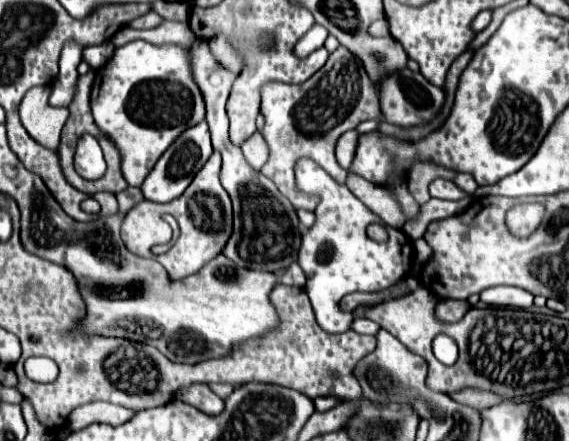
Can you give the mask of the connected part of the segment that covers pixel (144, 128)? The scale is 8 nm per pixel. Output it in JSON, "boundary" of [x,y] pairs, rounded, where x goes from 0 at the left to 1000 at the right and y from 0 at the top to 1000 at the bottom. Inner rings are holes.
{"boundary":[[[232,93],[218,107],[200,116],[200,129],[176,156],[169,156],[169,179],[158,215],[158,243],[172,293],[193,311],[211,347],[211,383],[225,420],[246,424],[257,397],[267,388],[281,351],[299,333],[299,324],[330,293],[330,261],[334,288],[359,270],[359,224],[351,202],[337,184],[330,111],[313,102],[264,102],[257,93]]]}

